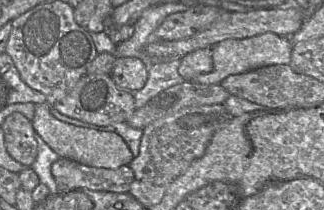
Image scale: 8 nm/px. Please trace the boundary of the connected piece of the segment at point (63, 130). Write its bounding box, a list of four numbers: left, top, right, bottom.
[31,102,134,169]

